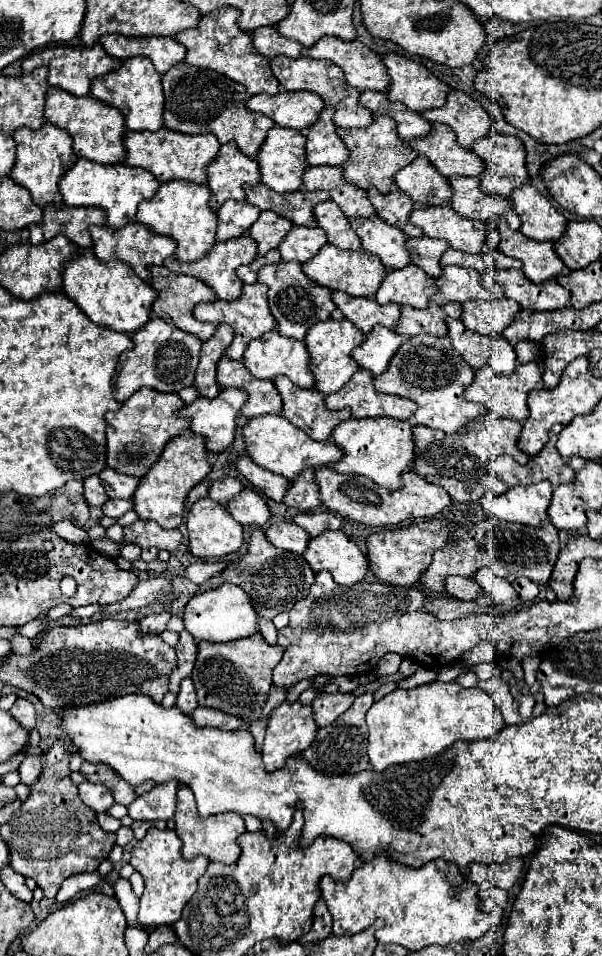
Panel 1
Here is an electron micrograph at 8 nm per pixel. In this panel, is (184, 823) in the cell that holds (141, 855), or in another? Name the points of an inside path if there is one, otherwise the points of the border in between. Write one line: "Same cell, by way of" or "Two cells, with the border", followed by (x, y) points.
Two cells, with the border (174, 829), (182, 841), (181, 851), (186, 858), (204, 855), (210, 861)

